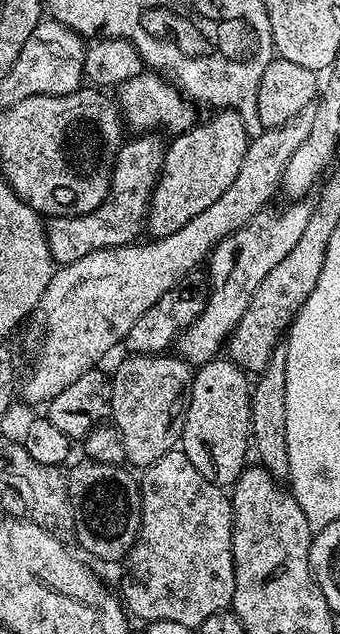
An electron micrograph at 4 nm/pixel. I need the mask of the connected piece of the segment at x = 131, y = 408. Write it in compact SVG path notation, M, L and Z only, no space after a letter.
M175 353L128 354L126 358L111 375L111 419L121 433L121 441L125 441L126 462L132 468L146 469L165 453L176 450L183 438L193 367Z

